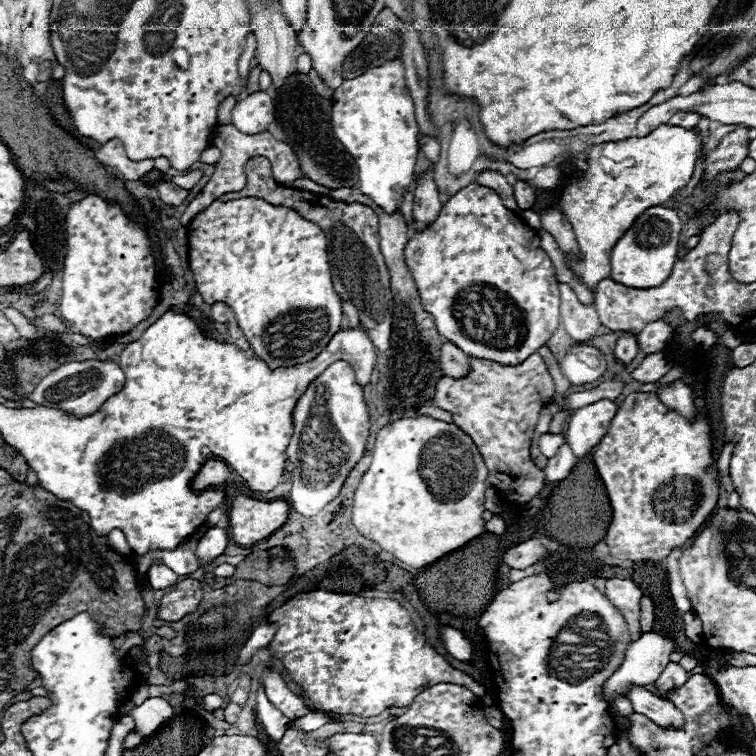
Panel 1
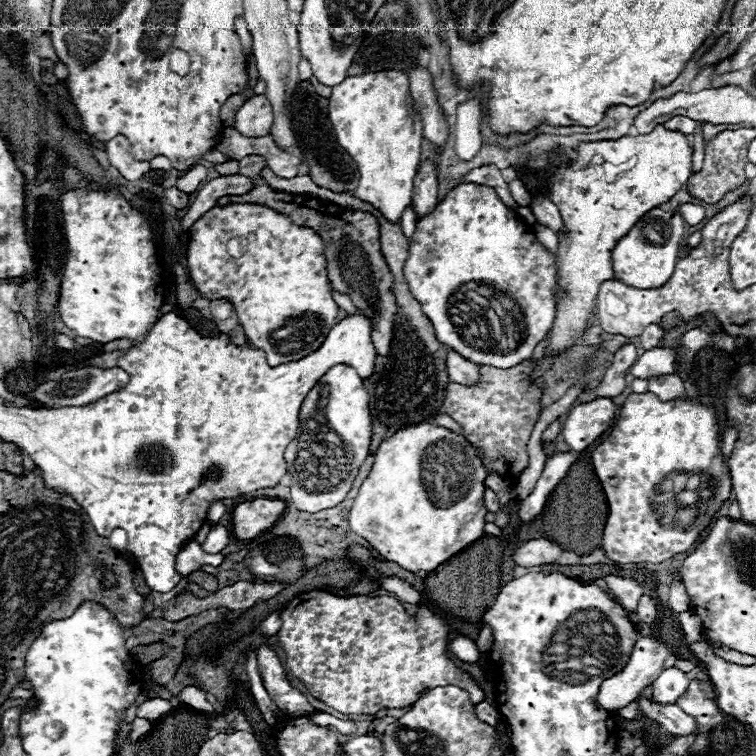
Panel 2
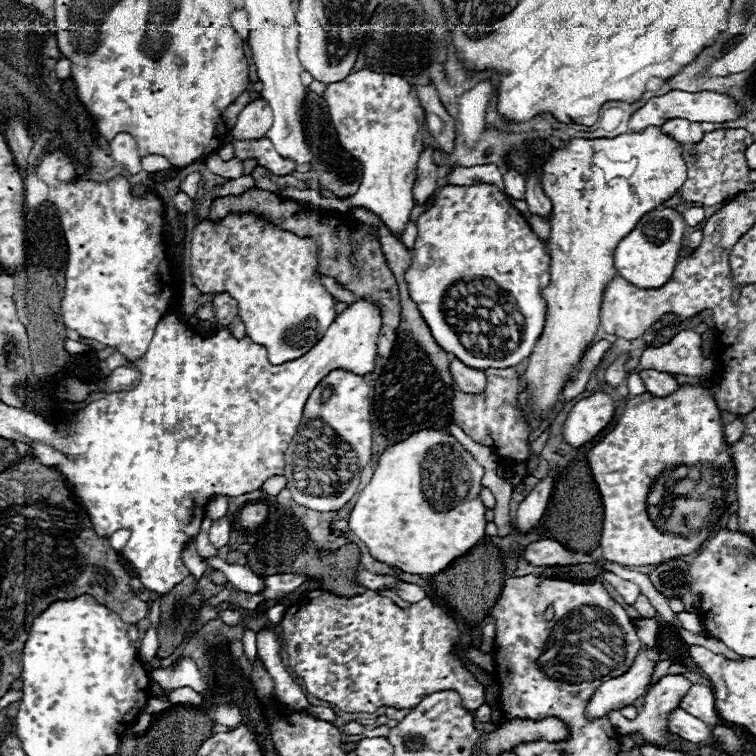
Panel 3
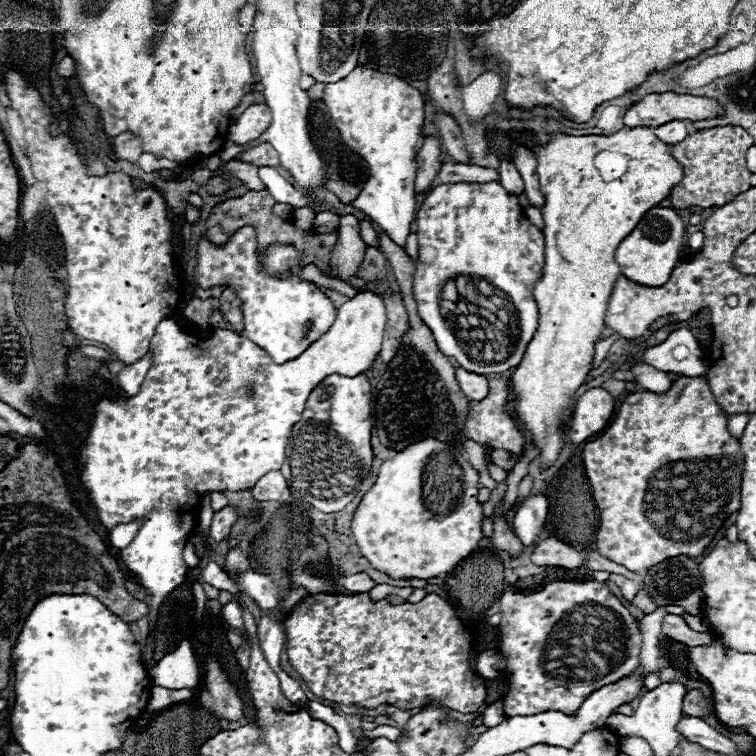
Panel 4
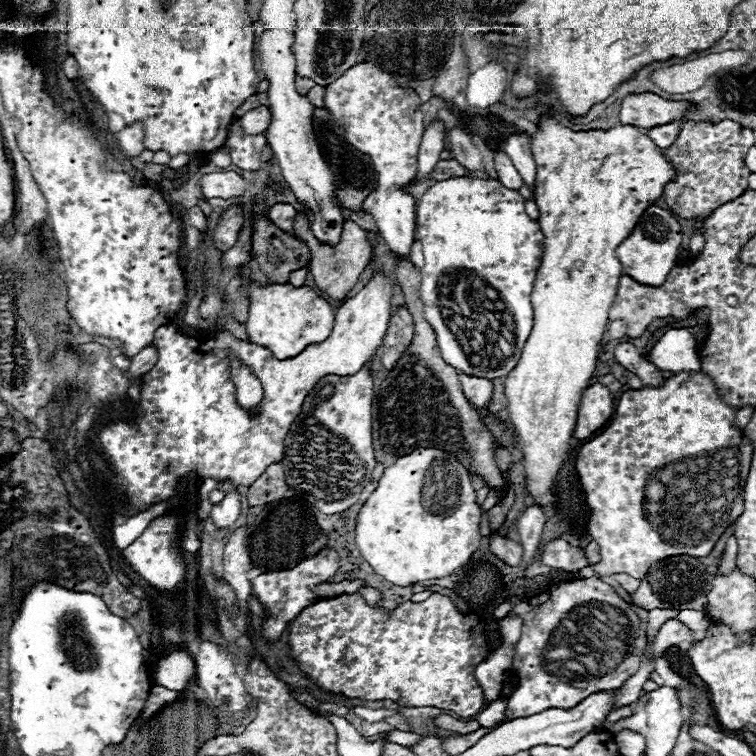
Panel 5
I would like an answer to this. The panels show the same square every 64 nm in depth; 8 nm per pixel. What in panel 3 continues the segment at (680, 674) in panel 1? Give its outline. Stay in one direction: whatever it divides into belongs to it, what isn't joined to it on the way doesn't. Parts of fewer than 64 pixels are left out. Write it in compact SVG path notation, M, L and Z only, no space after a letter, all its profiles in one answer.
M664 676L658 684L650 686L650 690L646 692L644 696L644 704L638 712L638 716L634 720L628 720L624 718L618 710L612 710L608 714L608 720L612 724L612 728L618 732L618 734L640 734L646 742L658 746L658 748L666 748L670 742L672 742L672 734L668 730L668 716L680 706L680 700L686 696L690 688L690 682L684 678L684 676Z

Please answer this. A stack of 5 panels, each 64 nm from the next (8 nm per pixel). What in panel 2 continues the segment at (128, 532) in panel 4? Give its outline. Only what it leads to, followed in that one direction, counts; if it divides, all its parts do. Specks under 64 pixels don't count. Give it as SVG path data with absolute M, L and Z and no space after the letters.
M116 528L116 530L108 536L110 546L112 546L114 550L120 550L120 552L122 552L122 550L126 548L126 536L128 536L128 534L126 534L122 528Z

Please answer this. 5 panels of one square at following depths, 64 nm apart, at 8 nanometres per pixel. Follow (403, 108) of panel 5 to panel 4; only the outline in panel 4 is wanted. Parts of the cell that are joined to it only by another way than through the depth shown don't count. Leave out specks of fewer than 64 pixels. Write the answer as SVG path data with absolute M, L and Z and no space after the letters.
M354 68L342 80L328 84L324 88L324 104L330 110L334 126L338 128L342 140L356 150L360 156L366 158L370 168L370 180L366 182L362 194L352 204L354 208L366 212L376 226L400 248L406 248L406 238L412 230L416 218L416 192L414 192L414 178L416 178L416 158L418 150L422 148L422 124L424 124L424 98L420 90L408 86L400 78L392 74L382 74L370 68Z

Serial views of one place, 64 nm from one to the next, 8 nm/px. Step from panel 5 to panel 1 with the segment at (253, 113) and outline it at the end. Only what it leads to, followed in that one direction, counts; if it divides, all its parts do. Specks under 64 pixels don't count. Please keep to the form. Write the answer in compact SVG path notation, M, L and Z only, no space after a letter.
M254 92L232 110L232 124L244 134L260 134L274 122L274 102L266 92Z

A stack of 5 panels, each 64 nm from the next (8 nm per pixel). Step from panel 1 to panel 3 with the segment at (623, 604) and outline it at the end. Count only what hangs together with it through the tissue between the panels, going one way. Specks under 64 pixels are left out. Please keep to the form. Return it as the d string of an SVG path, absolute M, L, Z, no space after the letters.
M606 572L604 579L609 582L624 598L624 602L628 602L630 606L636 602L636 598L640 596L640 588L634 582L625 580L612 572Z

